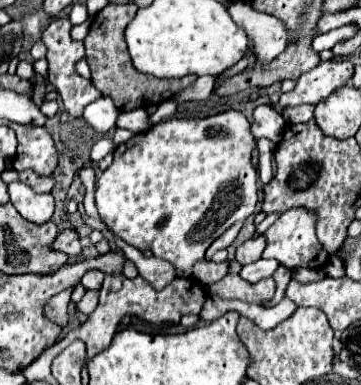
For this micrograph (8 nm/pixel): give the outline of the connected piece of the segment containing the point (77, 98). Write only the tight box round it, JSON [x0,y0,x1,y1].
[41,17,101,117]

